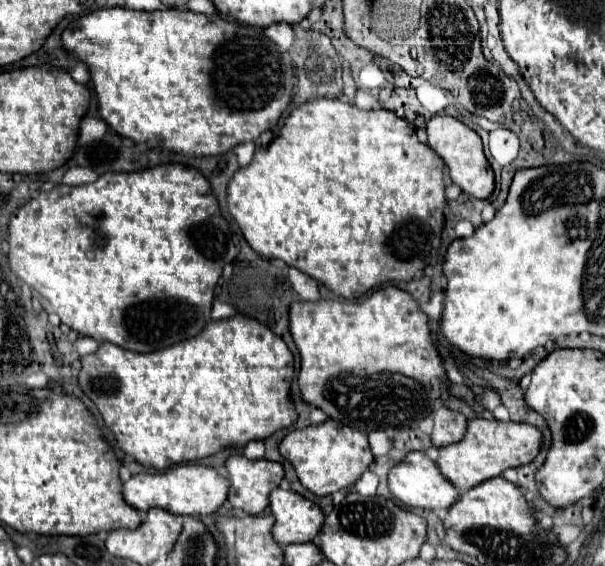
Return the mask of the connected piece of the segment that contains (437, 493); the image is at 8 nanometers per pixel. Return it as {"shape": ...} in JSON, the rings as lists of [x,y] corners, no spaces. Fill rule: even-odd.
{"shape":[[[413,451],[409,453],[401,463],[397,463],[387,477],[387,485],[391,495],[407,507],[423,507],[423,509],[447,509],[449,505],[453,505],[459,497],[459,493],[453,489],[453,485],[449,485],[449,481],[445,481],[445,477],[441,477],[441,473],[437,471],[437,465],[425,457],[425,453],[421,451]]]}

